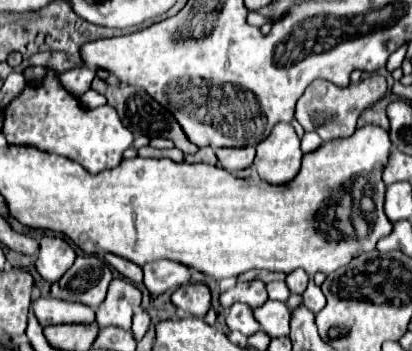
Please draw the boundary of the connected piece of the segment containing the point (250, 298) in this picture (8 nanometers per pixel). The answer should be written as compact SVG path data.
M236 277L222 279L220 286L222 288L221 304L225 308L229 308L233 302L245 302L251 308L257 308L259 304L263 304L267 300L267 292L265 292L265 282L261 280L251 280L251 282L237 282Z

